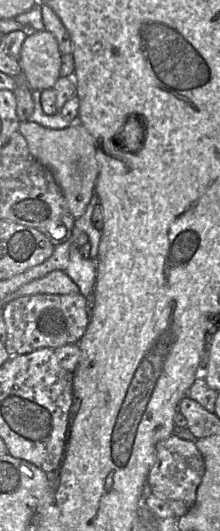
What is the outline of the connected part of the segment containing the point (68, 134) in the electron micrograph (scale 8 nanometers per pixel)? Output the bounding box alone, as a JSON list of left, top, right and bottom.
[18,121,99,219]

